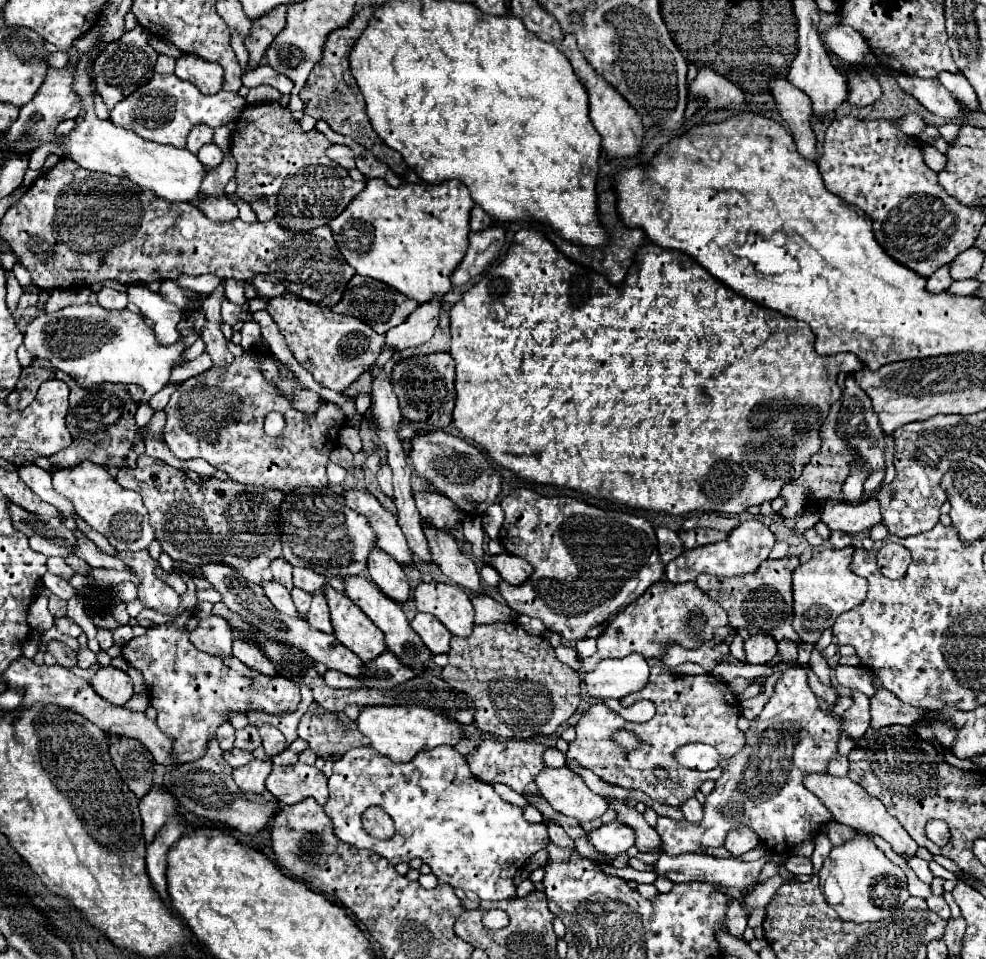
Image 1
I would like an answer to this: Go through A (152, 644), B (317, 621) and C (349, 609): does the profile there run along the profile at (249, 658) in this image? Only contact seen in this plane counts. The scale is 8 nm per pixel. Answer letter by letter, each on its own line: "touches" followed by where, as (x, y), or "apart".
A: touches (254, 669)
B: apart
C: apart

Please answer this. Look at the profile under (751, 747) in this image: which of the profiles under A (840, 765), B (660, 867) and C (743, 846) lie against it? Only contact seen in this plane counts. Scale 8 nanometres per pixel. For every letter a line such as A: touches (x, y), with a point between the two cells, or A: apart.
A: touches (828, 761)
B: touches (681, 854)
C: touches (746, 828)

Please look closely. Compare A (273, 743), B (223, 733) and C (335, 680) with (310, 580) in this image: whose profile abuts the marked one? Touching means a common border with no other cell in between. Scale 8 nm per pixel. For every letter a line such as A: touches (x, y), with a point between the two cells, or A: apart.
A: apart
B: apart
C: apart

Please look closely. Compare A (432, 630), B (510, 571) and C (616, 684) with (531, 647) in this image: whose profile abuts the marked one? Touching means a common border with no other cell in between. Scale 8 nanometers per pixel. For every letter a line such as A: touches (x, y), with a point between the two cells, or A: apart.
A: touches (450, 645)
B: apart
C: touches (582, 681)

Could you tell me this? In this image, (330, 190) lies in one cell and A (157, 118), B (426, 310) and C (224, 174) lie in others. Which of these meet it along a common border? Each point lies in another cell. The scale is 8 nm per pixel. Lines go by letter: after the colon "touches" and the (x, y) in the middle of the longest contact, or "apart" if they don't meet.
A: touches (241, 113)
B: apart
C: touches (235, 161)

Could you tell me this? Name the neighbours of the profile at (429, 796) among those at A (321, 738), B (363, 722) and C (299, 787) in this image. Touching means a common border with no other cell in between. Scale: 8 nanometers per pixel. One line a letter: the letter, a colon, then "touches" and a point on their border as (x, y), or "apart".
A: touches (349, 750)
B: touches (413, 758)
C: touches (328, 792)

